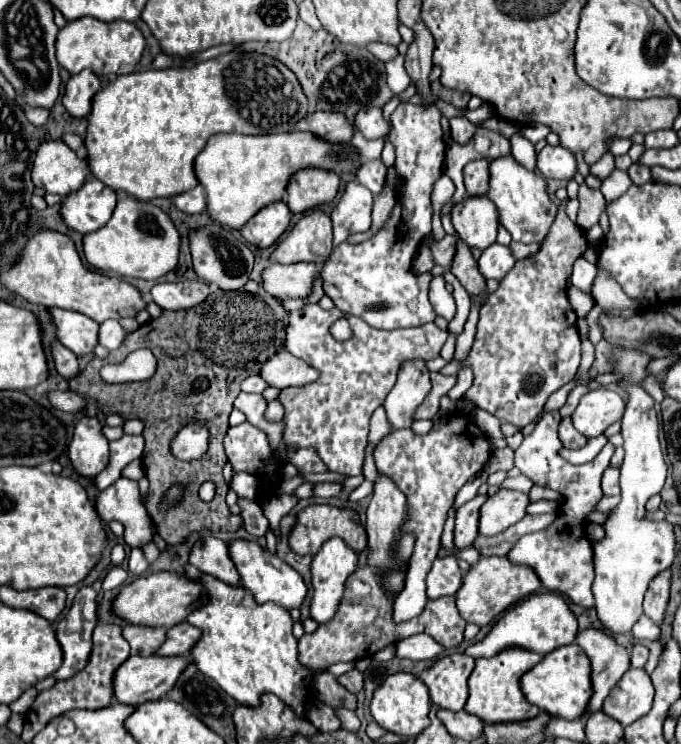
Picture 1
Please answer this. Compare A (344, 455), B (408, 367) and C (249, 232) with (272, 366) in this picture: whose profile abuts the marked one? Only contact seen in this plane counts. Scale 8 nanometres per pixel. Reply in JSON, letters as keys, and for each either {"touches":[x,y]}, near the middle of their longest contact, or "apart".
{"A":{"touches":[306,364]},"B":"apart","C":"apart"}

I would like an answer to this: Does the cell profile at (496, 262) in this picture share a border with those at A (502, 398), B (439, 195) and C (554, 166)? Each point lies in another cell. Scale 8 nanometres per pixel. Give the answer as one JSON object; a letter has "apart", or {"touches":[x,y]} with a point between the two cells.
{"A":{"touches":[508,271]},"B":"apart","C":"apart"}

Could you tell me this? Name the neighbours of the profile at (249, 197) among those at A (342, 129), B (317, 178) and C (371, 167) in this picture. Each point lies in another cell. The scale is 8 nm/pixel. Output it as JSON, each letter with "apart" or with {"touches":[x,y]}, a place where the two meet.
{"A":{"touches":[322,137]},"B":{"touches":[308,168]},"C":{"touches":[358,169]}}

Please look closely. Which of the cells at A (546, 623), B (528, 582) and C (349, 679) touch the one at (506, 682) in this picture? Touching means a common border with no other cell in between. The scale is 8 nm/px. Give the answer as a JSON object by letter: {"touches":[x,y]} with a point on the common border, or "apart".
{"A":{"touches":[510,647]},"B":"apart","C":"apart"}

